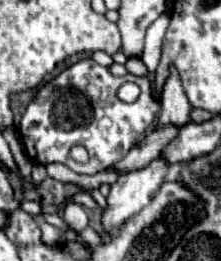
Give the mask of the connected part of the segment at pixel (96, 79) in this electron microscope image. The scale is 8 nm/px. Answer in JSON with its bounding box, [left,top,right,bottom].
[19,58,161,174]

